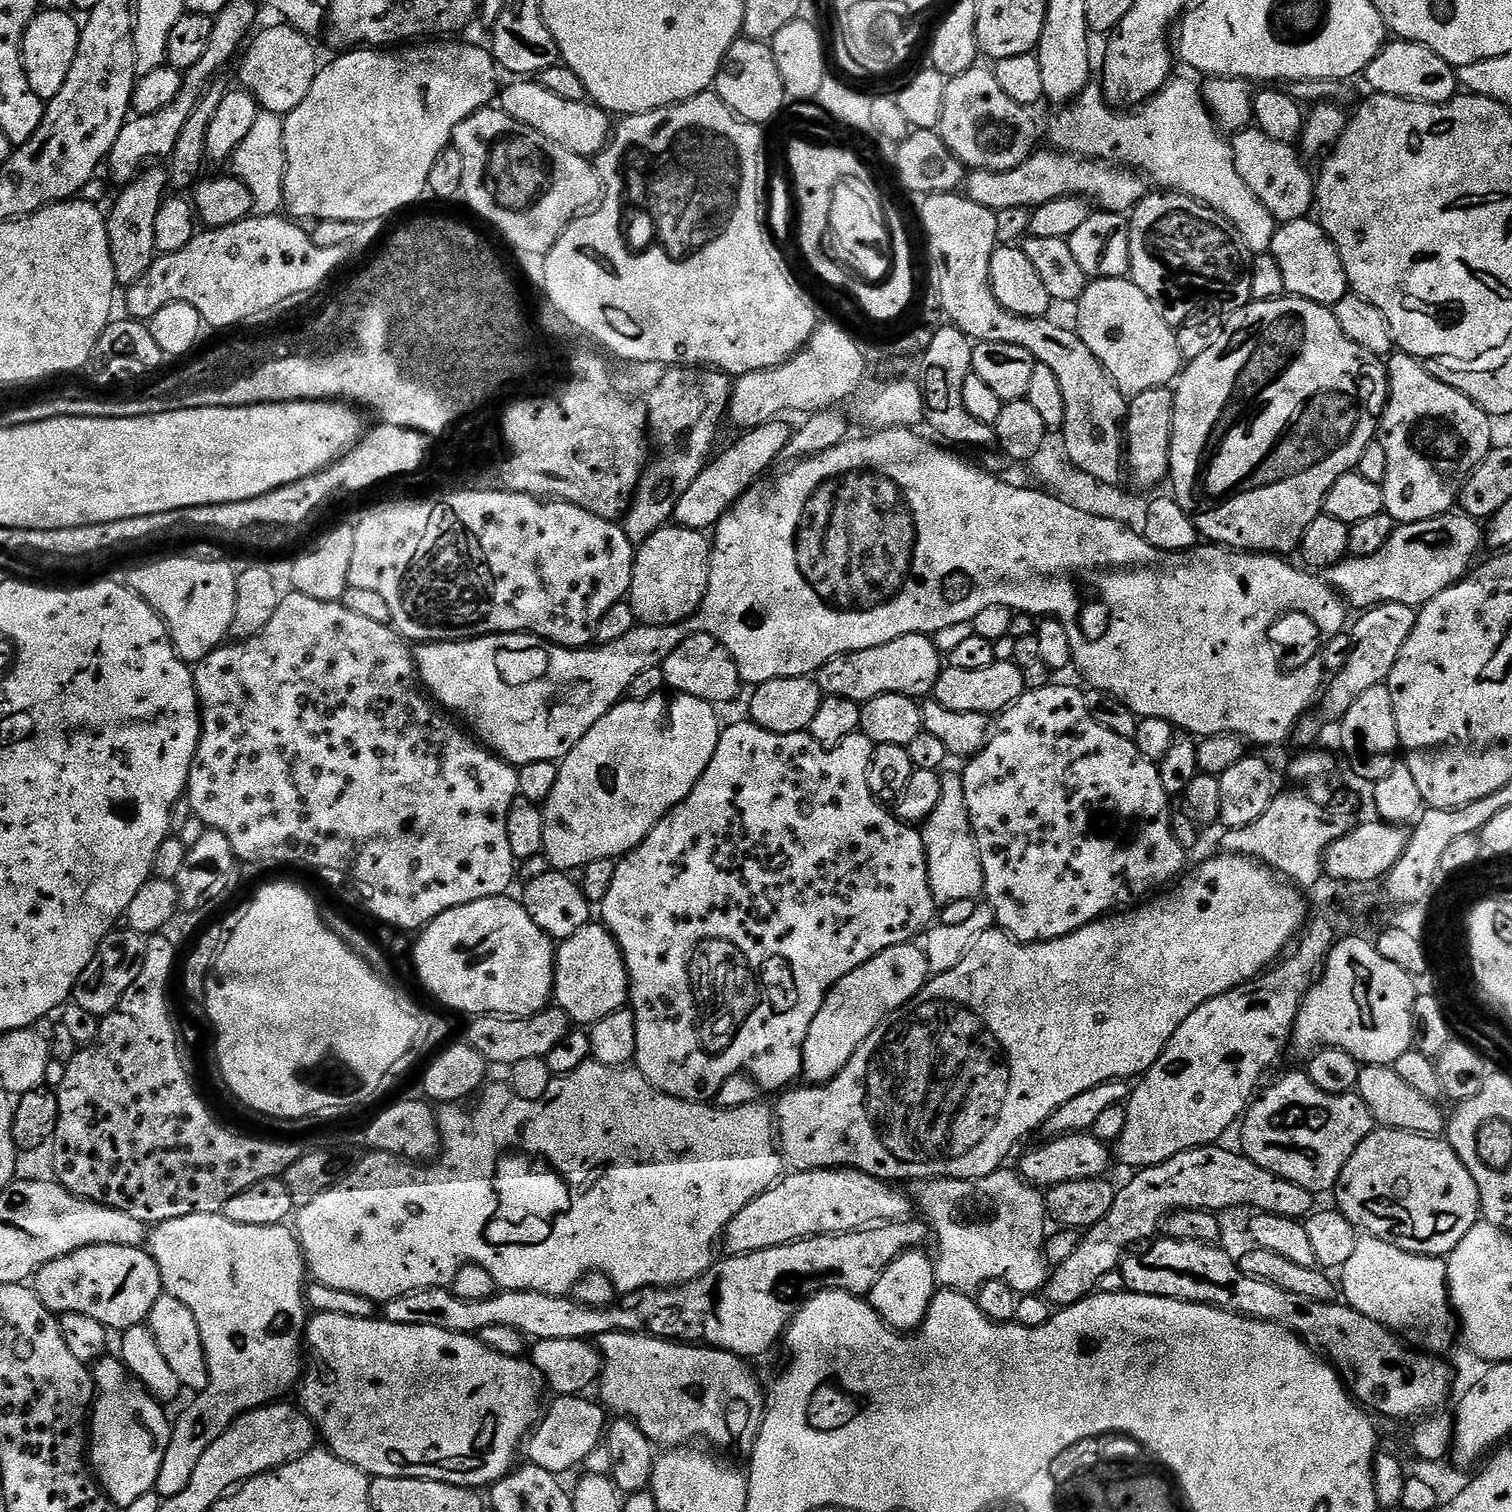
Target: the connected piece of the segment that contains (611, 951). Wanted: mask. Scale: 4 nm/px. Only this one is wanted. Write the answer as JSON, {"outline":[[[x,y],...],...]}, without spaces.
{"outline":[[[590,922],[582,930],[578,930],[578,934],[559,941],[556,948],[556,977],[554,978],[552,994],[555,1007],[561,1008],[564,1015],[576,1026],[594,1025],[606,1014],[614,1014],[629,1003],[628,967],[618,942],[603,923]]]}

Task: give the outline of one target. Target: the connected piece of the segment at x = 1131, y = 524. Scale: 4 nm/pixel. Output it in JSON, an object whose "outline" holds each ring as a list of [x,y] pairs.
{"outline":[[[1062,432],[1049,433],[1043,439],[1037,454],[1030,461],[1030,468],[1033,468],[1039,480],[1043,482],[1041,485],[1045,489],[1066,501],[1068,505],[1074,506],[1076,510],[1085,511],[1086,514],[1098,518],[1116,521],[1139,536],[1143,536],[1146,532],[1148,500],[1145,497],[1140,498],[1124,492],[1123,487],[1119,485],[1098,482],[1090,475],[1078,470],[1067,451],[1066,438]]]}

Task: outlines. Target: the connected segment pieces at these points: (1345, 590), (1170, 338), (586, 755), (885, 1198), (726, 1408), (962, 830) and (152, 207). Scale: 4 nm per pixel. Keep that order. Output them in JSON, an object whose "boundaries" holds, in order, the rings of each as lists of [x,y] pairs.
{"boundaries":[[[[1449,514],[1401,524],[1378,554],[1370,554],[1370,558],[1348,556],[1338,561],[1327,569],[1326,581],[1340,593],[1345,605],[1356,610],[1380,604],[1401,604],[1419,610],[1430,598],[1438,598],[1442,590],[1454,586],[1472,571],[1480,544],[1482,548],[1482,528],[1471,516]]],[[[1131,279],[1092,280],[1075,308],[1075,331],[1125,397],[1163,388],[1179,377],[1182,361],[1173,325],[1165,322],[1154,302]]],[[[673,691],[655,696],[654,698],[646,698],[645,700],[625,699],[623,702],[614,705],[587,732],[582,738],[582,742],[578,742],[578,746],[574,746],[574,750],[570,750],[570,754],[559,761],[560,773],[558,774],[558,782],[554,784],[554,791],[550,793],[550,798],[542,806],[545,828],[544,849],[542,852],[548,857],[550,863],[552,863],[553,869],[571,873],[573,871],[572,868],[582,870],[586,865],[598,859],[615,861],[617,858],[635,850],[648,837],[650,830],[654,830],[657,822],[671,808],[678,806],[688,797],[690,790],[694,790],[698,778],[702,778],[706,766],[710,766],[710,758],[714,758],[714,750],[718,750],[718,742],[720,741],[722,731],[720,716],[716,712],[719,712],[717,705],[706,702],[702,698],[694,698],[685,692]]],[[[815,1168],[809,1172],[789,1171],[787,1174],[781,1175],[780,1179],[777,1180],[772,1187],[767,1188],[762,1194],[758,1194],[754,1197],[741,1212],[734,1214],[734,1218],[728,1223],[724,1231],[722,1248],[724,1244],[725,1253],[727,1253],[728,1256],[745,1256],[746,1254],[757,1252],[758,1250],[770,1250],[771,1248],[777,1248],[783,1244],[792,1244],[795,1240],[806,1240],[810,1236],[841,1236],[843,1232],[858,1232],[866,1228],[879,1226],[885,1222],[909,1219],[914,1212],[913,1201],[909,1199],[901,1189],[900,1193],[896,1188],[899,1187],[893,1186],[889,1181],[879,1180],[877,1176],[871,1176],[865,1172],[860,1172],[856,1168]]],[[[607,1332],[598,1338],[598,1351],[602,1357],[602,1371],[598,1381],[600,1396],[598,1400],[609,1413],[615,1414],[620,1418],[633,1420],[634,1423],[646,1434],[646,1438],[651,1440],[653,1445],[668,1444],[664,1446],[684,1446],[695,1436],[701,1436],[704,1440],[709,1440],[713,1444],[711,1447],[716,1448],[744,1448],[751,1449],[756,1442],[756,1435],[760,1433],[760,1423],[764,1420],[764,1405],[766,1403],[765,1389],[760,1389],[760,1384],[756,1381],[756,1376],[747,1368],[745,1361],[732,1352],[723,1352],[721,1348],[710,1348],[707,1346],[697,1346],[692,1342],[673,1342],[668,1338],[661,1338],[651,1334],[641,1334],[639,1332]]],[[[941,775],[942,799],[934,814],[924,821],[922,835],[928,859],[928,877],[937,905],[943,906],[955,900],[976,900],[984,890],[982,858],[972,833],[970,814],[966,806],[966,790],[963,775]]],[[[164,166],[145,167],[136,179],[119,189],[120,197],[113,202],[112,209],[107,209],[110,258],[114,262],[117,285],[127,286],[138,282],[138,278],[150,270],[152,261],[158,255],[154,242],[154,222],[170,188],[169,169],[160,167]]]]}

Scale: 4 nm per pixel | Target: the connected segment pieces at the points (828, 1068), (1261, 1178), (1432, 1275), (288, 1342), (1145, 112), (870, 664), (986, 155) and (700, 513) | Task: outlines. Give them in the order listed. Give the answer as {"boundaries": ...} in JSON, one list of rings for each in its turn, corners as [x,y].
{"boundaries":[[[[916,942],[890,946],[890,950],[882,950],[882,954],[858,966],[858,970],[846,974],[828,992],[822,1010],[810,1022],[810,1034],[806,1034],[802,1054],[803,1079],[812,1086],[834,1079],[874,1029],[887,1016],[909,1004],[929,979],[928,955]]],[[[1207,1144],[1174,1154],[1174,1158],[1166,1162],[1139,1169],[1129,1184],[1121,1183],[1114,1206],[1110,1206],[1110,1214],[1093,1228],[1087,1229],[1081,1235],[1074,1254],[1051,1273],[1046,1285],[1048,1303],[1067,1306],[1093,1295],[1099,1289],[1102,1278],[1119,1269],[1122,1257],[1131,1249],[1128,1247],[1151,1241],[1172,1212],[1189,1208],[1220,1214],[1223,1208],[1240,1208],[1245,1204],[1248,1208],[1256,1208],[1252,1210],[1257,1213],[1291,1220],[1303,1221],[1312,1215],[1317,1207],[1317,1197],[1313,1192],[1286,1178],[1275,1176],[1270,1170],[1255,1164],[1243,1151],[1231,1152],[1228,1148],[1220,1147]]],[[[1364,1234],[1357,1239],[1354,1254],[1350,1254],[1339,1276],[1338,1288],[1348,1307],[1390,1329],[1419,1351],[1444,1354],[1440,1352],[1455,1342],[1457,1313],[1448,1295],[1447,1259],[1410,1254]]],[[[199,1212],[157,1224],[151,1229],[146,1248],[158,1266],[164,1292],[178,1298],[182,1306],[190,1306],[194,1318],[198,1318],[198,1334],[202,1334],[208,1363],[206,1390],[195,1393],[184,1413],[177,1420],[175,1417],[170,1446],[166,1446],[162,1470],[158,1470],[154,1491],[169,1500],[174,1494],[186,1490],[194,1469],[198,1467],[198,1458],[206,1454],[208,1447],[231,1426],[233,1420],[244,1412],[287,1397],[284,1395],[292,1387],[292,1391],[297,1387],[302,1376],[302,1341],[310,1319],[306,1303],[306,1265],[304,1251],[291,1227],[284,1224],[242,1226],[230,1222],[230,1218],[219,1212]]],[[[1173,78],[1151,100],[1141,104],[1135,110],[1113,108],[1104,99],[1103,91],[1099,87],[1089,86],[1057,112],[1060,113],[1053,118],[1052,125],[1048,128],[1053,149],[1097,162],[1127,166],[1143,174],[1151,183],[1153,180],[1161,189],[1189,196],[1192,200],[1197,200],[1199,204],[1205,204],[1210,210],[1222,214],[1222,218],[1230,221],[1234,230],[1242,234],[1242,242],[1246,242],[1253,257],[1271,253],[1278,222],[1274,214],[1270,214],[1270,210],[1266,210],[1266,206],[1258,202],[1258,194],[1254,194],[1254,190],[1250,190],[1250,186],[1242,182],[1242,174],[1238,174],[1238,166],[1234,166],[1231,143],[1225,139],[1216,121],[1212,119],[1212,113],[1208,110],[1208,104],[1204,100],[1199,83],[1196,85],[1188,80]]],[[[915,632],[902,638],[894,638],[894,642],[886,642],[882,646],[870,646],[870,650],[847,652],[844,656],[836,656],[828,664],[820,667],[814,679],[825,696],[850,698],[858,705],[865,700],[873,700],[882,694],[902,694],[913,698],[924,698],[935,693],[936,683],[942,671],[942,653],[936,647],[936,641],[931,635]]],[[[974,66],[969,72],[951,77],[946,86],[942,118],[940,119],[940,137],[946,142],[948,149],[955,154],[969,169],[985,168],[991,172],[1005,172],[1022,162],[1026,162],[1037,151],[1036,124],[1032,121],[1033,113],[1014,102],[998,86],[995,71],[988,72],[981,66]]],[[[775,420],[747,429],[732,446],[705,465],[702,474],[694,480],[686,494],[676,501],[673,512],[675,523],[696,531],[713,529],[736,501],[755,485],[755,479],[779,459],[782,450],[789,444],[792,428],[784,422]]]]}

